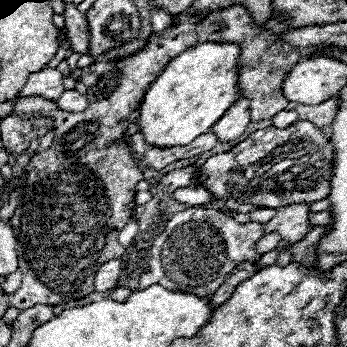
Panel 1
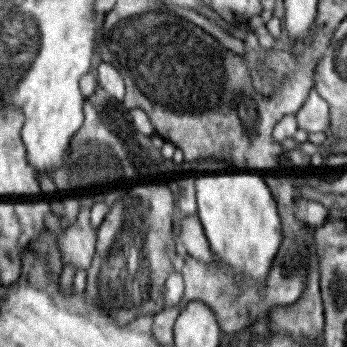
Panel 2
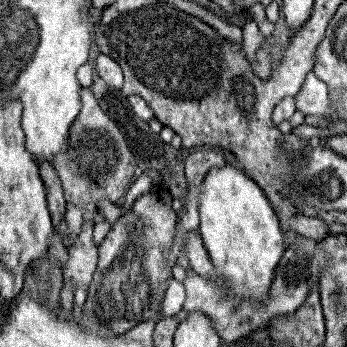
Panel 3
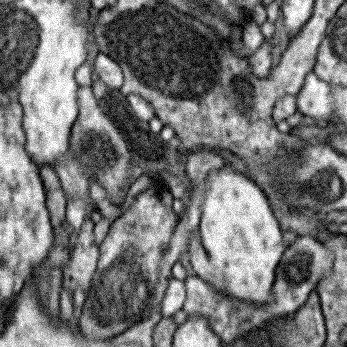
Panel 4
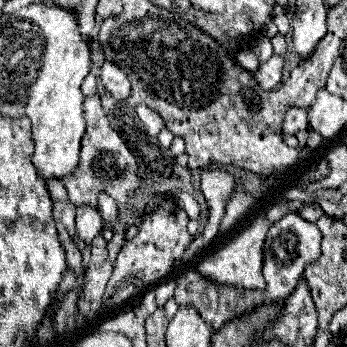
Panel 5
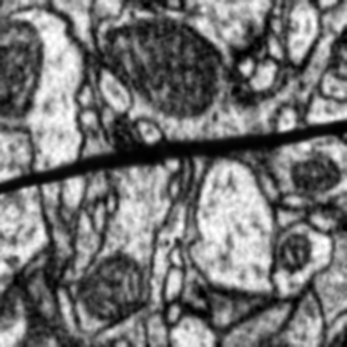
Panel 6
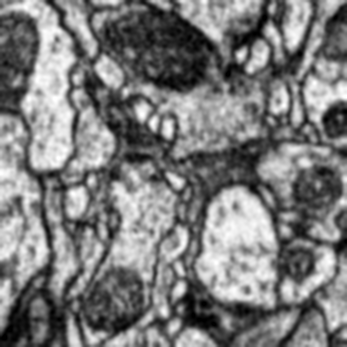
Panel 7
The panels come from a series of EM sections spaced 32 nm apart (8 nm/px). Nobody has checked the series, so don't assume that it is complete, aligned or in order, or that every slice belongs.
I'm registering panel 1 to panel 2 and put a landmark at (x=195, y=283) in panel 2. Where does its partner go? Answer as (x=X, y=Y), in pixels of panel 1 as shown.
(x=272, y=102)

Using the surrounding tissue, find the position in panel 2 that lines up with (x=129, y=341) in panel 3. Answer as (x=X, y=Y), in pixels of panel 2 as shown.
(x=128, y=333)

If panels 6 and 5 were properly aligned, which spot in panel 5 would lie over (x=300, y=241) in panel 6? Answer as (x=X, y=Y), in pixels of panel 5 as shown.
(x=289, y=233)

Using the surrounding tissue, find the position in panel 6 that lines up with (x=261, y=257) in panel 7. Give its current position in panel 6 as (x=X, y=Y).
(x=257, y=242)

